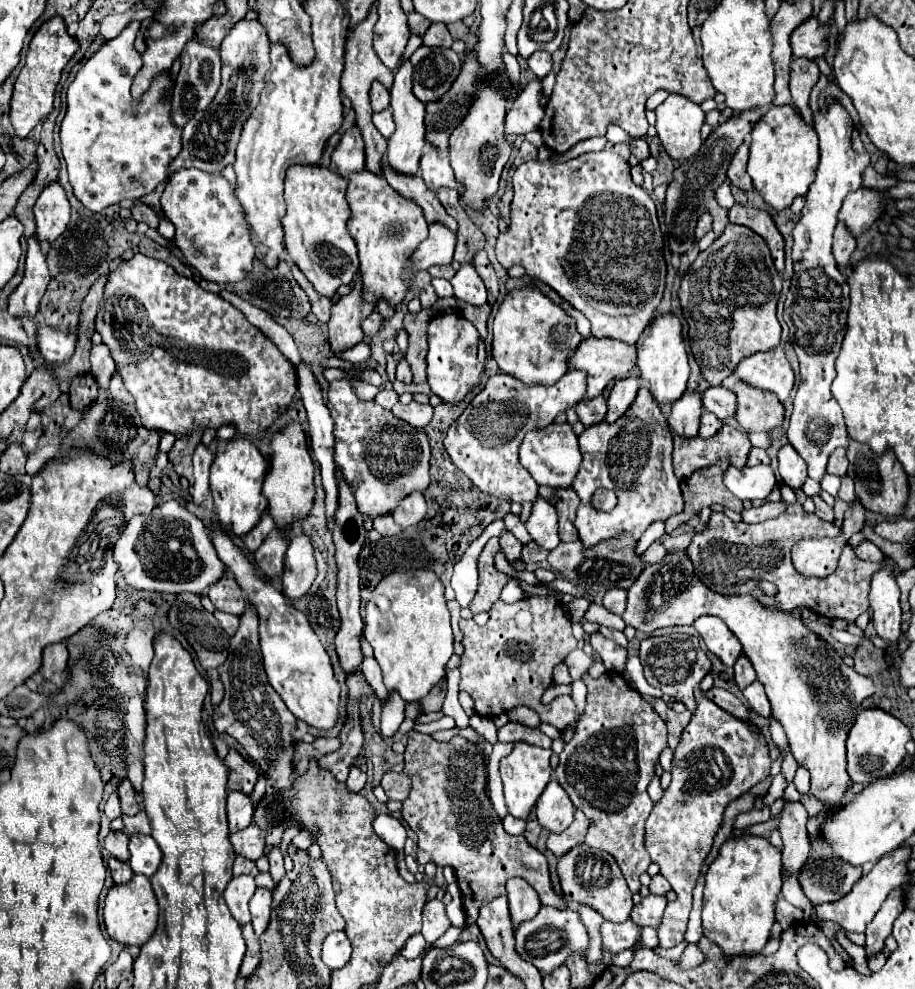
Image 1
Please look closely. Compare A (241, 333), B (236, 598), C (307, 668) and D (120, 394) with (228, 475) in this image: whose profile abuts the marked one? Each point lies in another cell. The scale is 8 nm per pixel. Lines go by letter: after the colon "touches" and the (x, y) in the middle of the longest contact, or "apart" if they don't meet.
A: touches (245, 436)
B: apart
C: touches (228, 532)
D: apart

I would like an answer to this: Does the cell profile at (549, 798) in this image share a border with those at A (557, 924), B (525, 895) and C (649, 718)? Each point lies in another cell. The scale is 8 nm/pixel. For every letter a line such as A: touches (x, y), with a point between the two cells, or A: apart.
A: apart
B: apart
C: touches (565, 791)

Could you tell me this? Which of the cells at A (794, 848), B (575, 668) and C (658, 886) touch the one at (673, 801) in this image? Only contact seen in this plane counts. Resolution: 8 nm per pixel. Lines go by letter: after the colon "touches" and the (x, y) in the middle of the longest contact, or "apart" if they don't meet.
A: apart
B: apart
C: touches (666, 879)

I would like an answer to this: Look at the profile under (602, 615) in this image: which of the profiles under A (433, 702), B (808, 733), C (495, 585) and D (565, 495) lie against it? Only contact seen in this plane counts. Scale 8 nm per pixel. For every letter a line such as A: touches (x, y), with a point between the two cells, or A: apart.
A: apart
B: touches (623, 620)
C: apart
D: apart

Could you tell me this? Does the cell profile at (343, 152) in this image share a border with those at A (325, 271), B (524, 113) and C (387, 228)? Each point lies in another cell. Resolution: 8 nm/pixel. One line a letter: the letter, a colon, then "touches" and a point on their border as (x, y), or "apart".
A: touches (337, 172)
B: apart
C: touches (353, 172)

